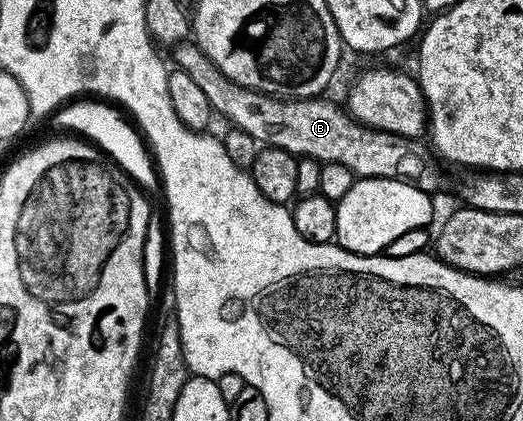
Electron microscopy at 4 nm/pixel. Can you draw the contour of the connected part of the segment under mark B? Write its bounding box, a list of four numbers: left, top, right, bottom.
[173,41,443,193]

